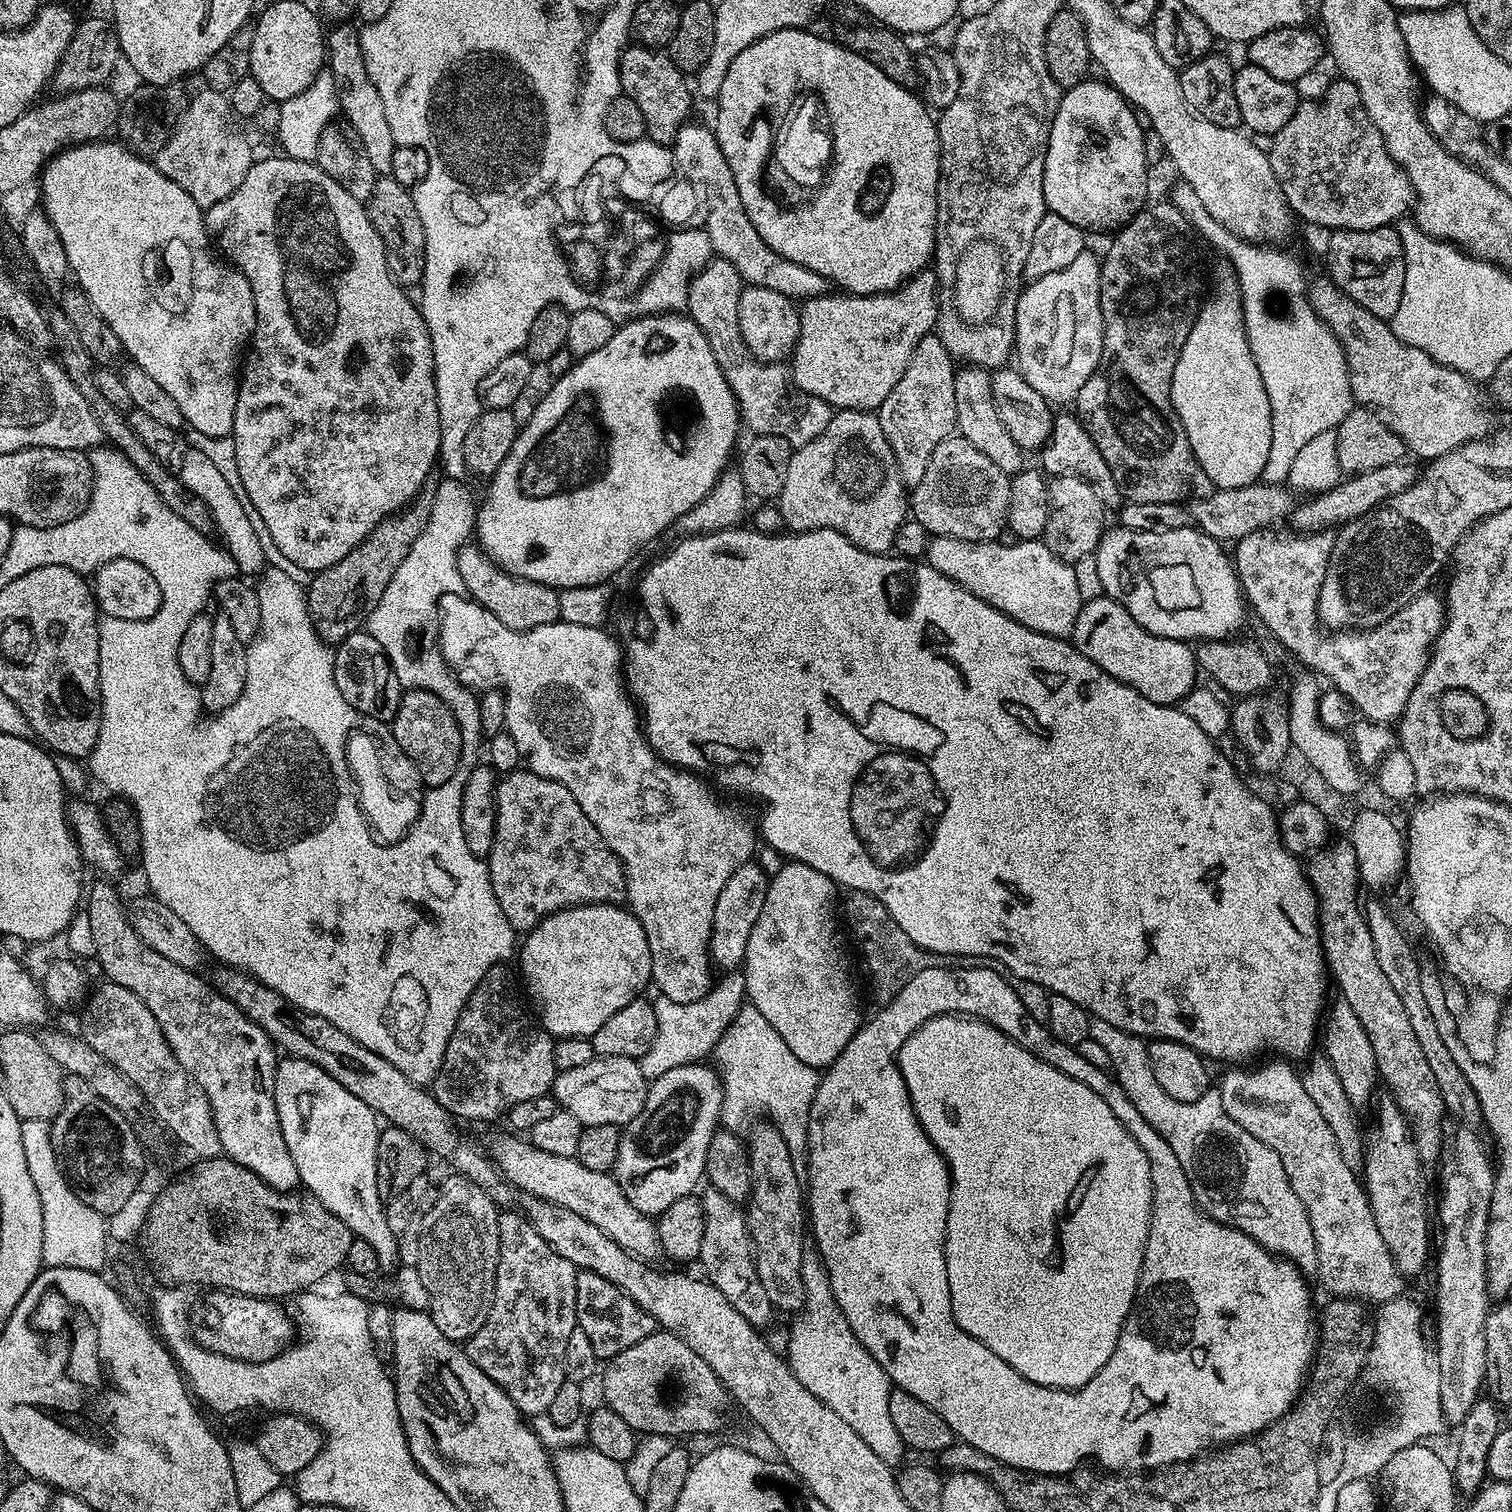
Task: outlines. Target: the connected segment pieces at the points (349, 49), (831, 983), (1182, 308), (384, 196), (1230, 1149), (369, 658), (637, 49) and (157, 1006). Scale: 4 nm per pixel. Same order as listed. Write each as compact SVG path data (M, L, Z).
M348 22L335 25L333 32L326 36L326 64L332 76L339 81L339 111L348 119L353 128L355 139L364 149L366 158L370 158L370 166L374 166L377 174L388 174L392 171L394 150L398 147L396 139L390 134L390 122L386 122L386 106L382 106L382 98L368 79L368 71L364 62L364 55L360 49L359 31Z
M800 860L781 863L779 870L771 873L765 905L746 943L742 971L744 991L755 1008L762 1010L762 1018L782 1034L782 1042L790 1046L790 1054L806 1066L827 1070L836 1062L838 1054L855 1038L862 1027L860 1004L856 1001L856 988L848 973L848 964L832 935L836 932L838 916L832 913L837 885L826 874L806 866Z
M1164 200L1164 202L1158 202L1152 206L1150 204L1140 209L1136 213L1135 218L1129 220L1113 236L1116 237L1113 238L1112 245L1108 248L1108 253L1103 253L1100 265L1100 309L1104 319L1104 345L1100 355L1100 364L1094 370L1094 374L1090 374L1086 386L1082 386L1082 390L1076 396L1074 401L1076 409L1074 409L1074 412L1080 423L1084 425L1084 429L1090 434L1090 438L1094 438L1094 446L1098 446L1102 458L1106 458L1106 466L1110 466L1110 474L1114 474L1114 482L1120 487L1125 501L1134 504L1184 504L1193 500L1201 500L1214 491L1214 485L1206 474L1206 470L1202 470L1198 458L1194 458L1194 450L1190 446L1190 438L1186 438L1186 430L1182 426L1182 422L1178 418L1170 398L1170 382L1174 378L1174 366L1178 366L1178 354L1182 354L1182 346L1186 346L1186 338L1194 326L1196 315L1200 312L1201 297L1205 295L1204 276L1200 273L1200 252L1196 249L1198 240L1195 231L1185 214L1173 205L1171 201Z
M391 176L379 177L371 198L366 202L368 217L382 240L387 269L396 284L403 288L417 287L424 276L425 231L418 215L417 204L409 189L404 188Z
M1092 1018L1088 1021L1088 1034L1091 1040L1098 1042L1110 1054L1111 1075L1126 1090L1126 1098L1138 1106L1142 1118L1154 1126L1157 1136L1174 1150L1174 1154L1186 1170L1186 1178L1190 1182L1190 1190L1196 1199L1196 1205L1212 1220L1246 1233L1254 1242L1258 1242L1267 1252L1292 1261L1301 1272L1312 1274L1316 1271L1316 1247L1314 1246L1314 1230L1310 1230L1310 1218L1306 1214L1306 1206L1298 1202L1298 1194L1294 1194L1294 1186L1290 1186L1290 1178L1286 1178L1286 1170L1282 1170L1282 1158L1266 1146L1266 1142L1258 1142L1254 1134L1246 1134L1226 1110L1222 1110L1222 1098L1219 1091L1209 1090L1198 1098L1198 1102L1178 1102L1158 1086L1154 1079L1154 1070L1150 1070L1148 1046L1143 1036L1135 1036L1126 1030L1118 1030L1118 1026L1110 1026L1110 1022Z
M367 630L350 634L340 644L335 645L332 665L336 684L360 684L356 700L354 696L354 708L361 717L369 716L375 720L391 722L398 710L402 685L396 679L396 671L392 668L388 655L382 650L379 640L375 640Z
M636 42L625 47L620 54L620 90L623 95L634 98L642 109L642 118L646 118L647 139L655 144L671 145L678 130L689 123L688 111L692 108L693 89L686 81L685 73L674 66L674 62L663 51L646 48Z
M97 879L97 884L86 892L88 905L86 911L90 918L90 930L94 933L96 947L95 963L104 967L104 972L111 983L126 986L154 1014L174 1058L192 1075L192 1080L200 1086L212 1107L214 1126L218 1130L220 1147L223 1155L229 1160L246 1166L262 1182L266 1182L274 1190L290 1192L301 1187L300 1175L294 1166L294 1158L290 1158L290 1150L286 1146L286 1138L282 1138L282 1126L278 1122L278 1110L274 1102L274 1078L278 1052L267 1034L257 1024L253 1024L237 1004L232 1004L219 992L208 988L195 972L189 972L182 966L175 965L169 959L156 953L142 942L139 935L131 928L125 905L116 897L116 892L107 879Z

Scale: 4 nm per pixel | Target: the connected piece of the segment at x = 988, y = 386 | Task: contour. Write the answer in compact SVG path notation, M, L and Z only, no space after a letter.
M960 366L954 378L954 398L956 399L956 426L959 435L974 446L974 450L982 450L998 470L1015 474L1025 467L1025 449L1010 438L1010 430L1006 430L1006 422L1002 422L1002 414L998 414L998 406L994 402L992 389L992 372L987 368Z

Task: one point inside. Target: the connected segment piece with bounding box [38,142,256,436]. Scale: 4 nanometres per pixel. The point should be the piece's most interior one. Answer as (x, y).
(138, 244)

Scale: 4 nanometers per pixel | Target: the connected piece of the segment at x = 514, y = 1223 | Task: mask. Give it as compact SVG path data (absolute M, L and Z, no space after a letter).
M504 1210L500 1218L500 1257L496 1263L496 1285L492 1291L492 1309L478 1334L466 1341L470 1362L482 1370L514 1402L525 1417L543 1416L558 1388L566 1381L564 1355L570 1334L578 1327L576 1305L570 1295L576 1290L575 1268L541 1238L516 1210Z

